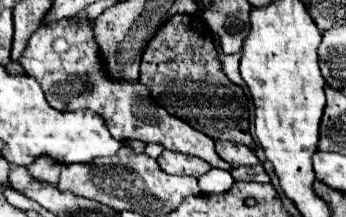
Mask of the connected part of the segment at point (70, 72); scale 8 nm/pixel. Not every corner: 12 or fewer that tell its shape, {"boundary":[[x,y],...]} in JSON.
{"boundary":[[89,20],[33,32],[21,62],[51,108],[89,108],[113,138],[159,142],[241,182],[215,142],[159,108],[139,82],[113,82]]}

